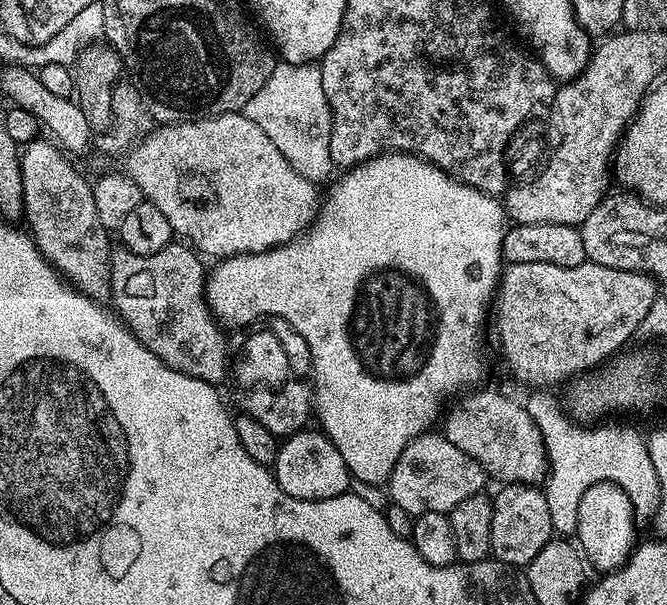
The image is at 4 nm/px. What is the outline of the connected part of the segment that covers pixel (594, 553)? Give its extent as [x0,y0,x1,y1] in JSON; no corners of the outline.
[575,483,638,574]

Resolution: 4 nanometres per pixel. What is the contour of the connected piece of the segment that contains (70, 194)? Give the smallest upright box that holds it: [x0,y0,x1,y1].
[20,138,114,302]

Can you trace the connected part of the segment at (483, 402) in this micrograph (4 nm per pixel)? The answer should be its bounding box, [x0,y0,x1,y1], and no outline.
[442,390,549,485]

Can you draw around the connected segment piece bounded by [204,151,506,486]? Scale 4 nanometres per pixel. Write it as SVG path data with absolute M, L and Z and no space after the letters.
M386 152L375 156L373 160L366 160L363 164L357 164L354 168L349 168L343 173L341 180L333 179L331 181L332 189L329 190L328 196L323 197L322 203L316 213L315 220L312 221L310 227L299 238L292 240L289 244L284 244L280 248L272 248L268 252L251 252L245 256L230 256L219 261L220 264L216 269L209 271L206 276L204 285L204 296L208 300L208 306L212 310L213 316L220 321L225 329L240 328L243 324L252 324L255 320L260 320L263 316L267 318L280 317L289 323L306 340L307 346L310 348L312 355L312 368L310 373L311 381L314 383L314 416L320 424L319 431L330 438L330 442L334 442L334 446L338 450L338 454L342 454L342 458L346 462L351 479L361 484L374 484L377 486L387 485L388 475L394 470L394 466L398 462L398 458L402 454L402 450L406 450L406 446L414 438L418 438L422 433L429 431L433 427L432 424L441 419L442 413L445 411L446 403L444 399L447 396L455 397L461 390L472 390L477 387L476 384L484 376L484 319L489 319L490 309L494 304L496 294L496 285L500 282L500 273L502 265L505 263L504 255L502 254L502 242L504 241L504 233L506 231L506 213L504 205L497 197L488 196L484 192L479 192L476 188L470 187L469 184L464 184L460 180L456 180L453 176L448 176L440 168L435 168L429 160L421 160L418 156L413 156L410 152Z

